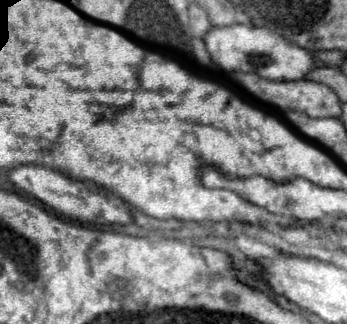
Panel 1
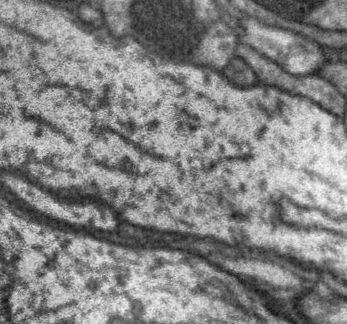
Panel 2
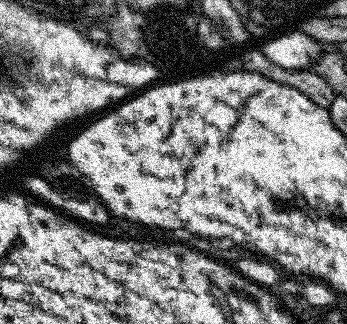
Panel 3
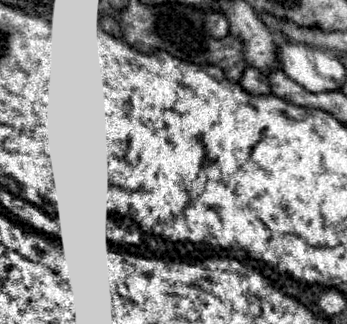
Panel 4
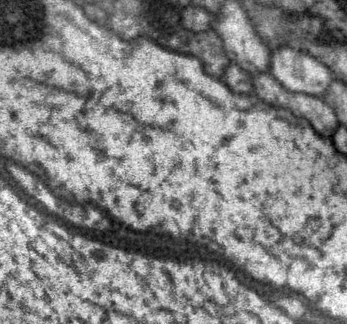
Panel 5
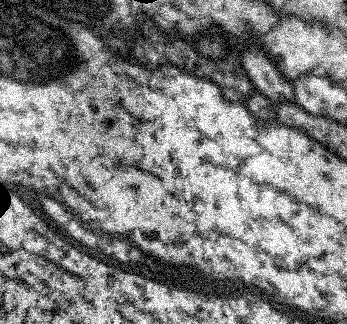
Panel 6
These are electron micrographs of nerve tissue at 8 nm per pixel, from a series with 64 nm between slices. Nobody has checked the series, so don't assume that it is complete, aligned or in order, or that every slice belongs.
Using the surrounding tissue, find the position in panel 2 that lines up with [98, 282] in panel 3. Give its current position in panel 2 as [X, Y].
[116, 294]

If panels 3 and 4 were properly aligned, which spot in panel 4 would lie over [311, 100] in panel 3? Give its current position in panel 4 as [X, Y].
[338, 117]

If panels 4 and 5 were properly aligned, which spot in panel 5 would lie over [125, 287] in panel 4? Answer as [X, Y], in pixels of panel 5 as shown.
[84, 267]

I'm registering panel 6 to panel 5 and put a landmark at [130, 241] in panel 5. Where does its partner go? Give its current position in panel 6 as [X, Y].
[154, 267]

